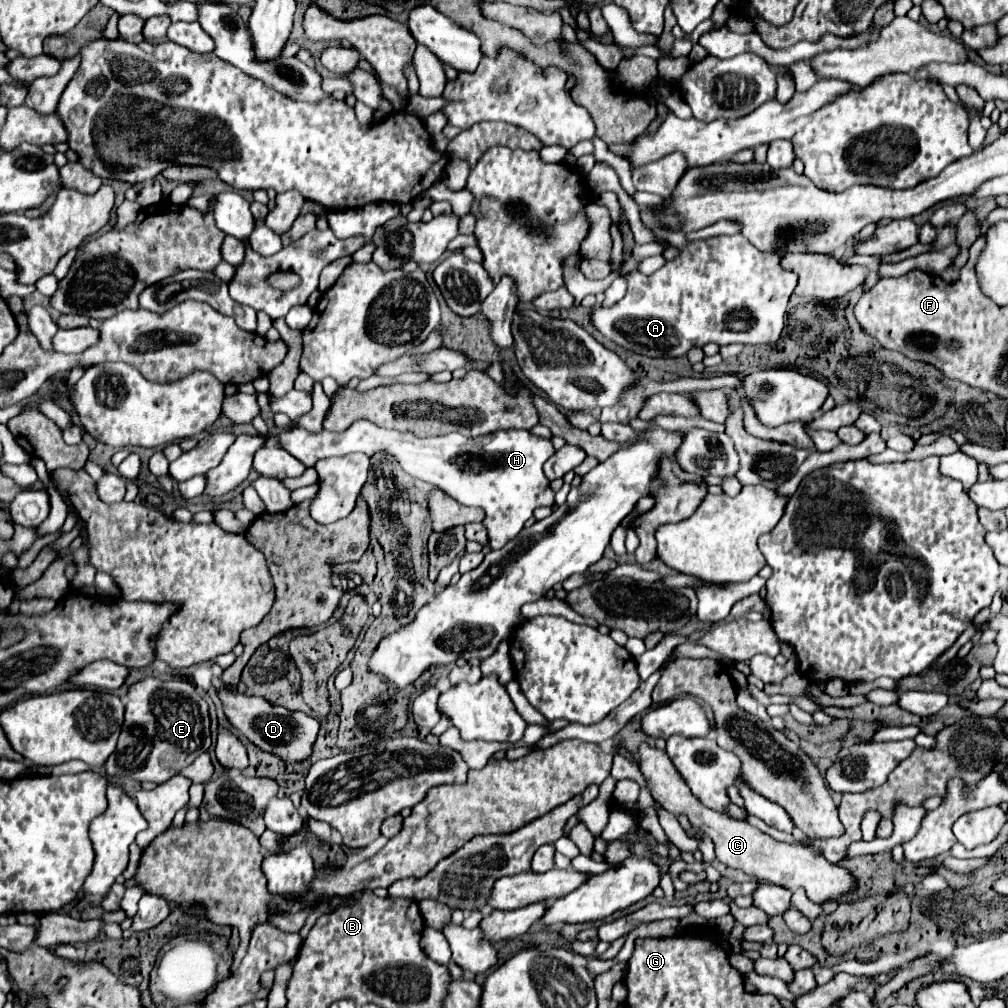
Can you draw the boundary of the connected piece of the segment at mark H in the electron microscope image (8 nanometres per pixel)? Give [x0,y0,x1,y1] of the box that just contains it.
[276,420,554,550]

